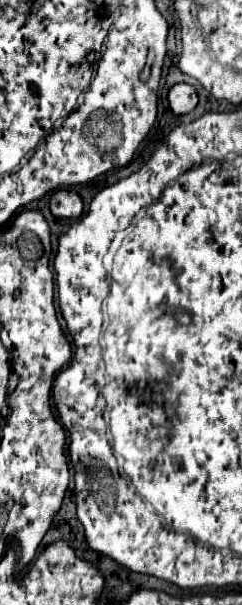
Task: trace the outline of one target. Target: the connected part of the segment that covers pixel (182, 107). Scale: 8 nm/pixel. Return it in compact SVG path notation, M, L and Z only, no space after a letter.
M174 84L168 92L168 102L174 114L188 114L196 108L198 96L190 84Z

